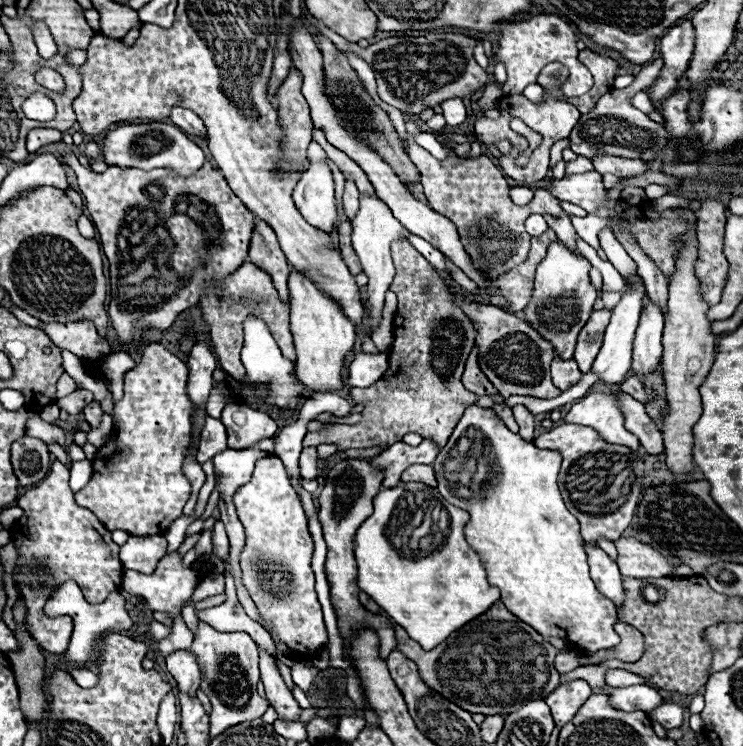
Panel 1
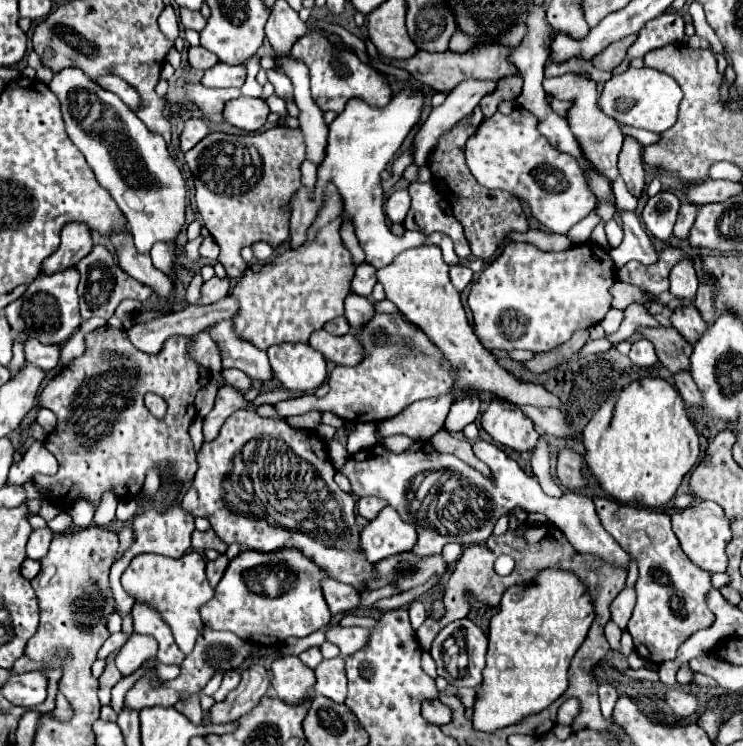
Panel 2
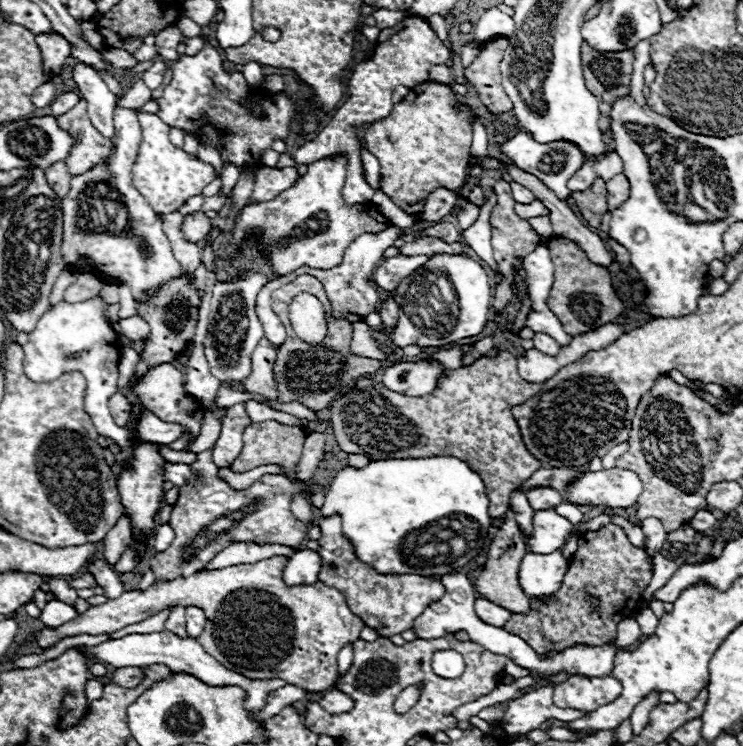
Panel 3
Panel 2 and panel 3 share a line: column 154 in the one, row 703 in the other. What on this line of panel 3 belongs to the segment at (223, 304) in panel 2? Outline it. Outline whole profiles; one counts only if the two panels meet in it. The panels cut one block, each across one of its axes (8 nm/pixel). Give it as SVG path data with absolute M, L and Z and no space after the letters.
M336 688L326 690L318 704L330 714L340 714L340 712L346 712L354 706L354 702L350 702L350 698L346 694L342 694L340 690L336 690Z

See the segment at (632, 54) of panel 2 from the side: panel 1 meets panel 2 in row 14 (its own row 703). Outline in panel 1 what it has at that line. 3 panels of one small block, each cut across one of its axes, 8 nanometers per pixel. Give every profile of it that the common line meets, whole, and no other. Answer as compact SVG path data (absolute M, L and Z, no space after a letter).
M664 700L660 706L656 706L654 710L648 712L652 716L652 720L656 720L660 726L664 726L666 730L672 728L680 728L682 718L684 718L684 710L678 702L674 700Z

